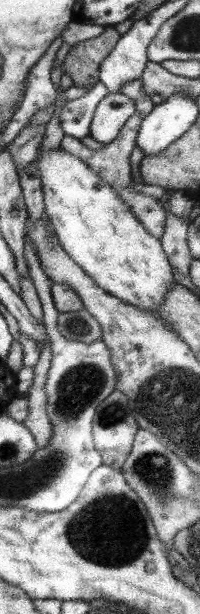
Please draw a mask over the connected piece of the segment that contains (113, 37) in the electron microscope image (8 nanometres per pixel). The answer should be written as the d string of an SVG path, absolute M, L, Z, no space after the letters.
M112 26L104 27L95 38L78 42L70 48L61 64L76 87L93 86L98 81L98 68L119 40L120 34Z

